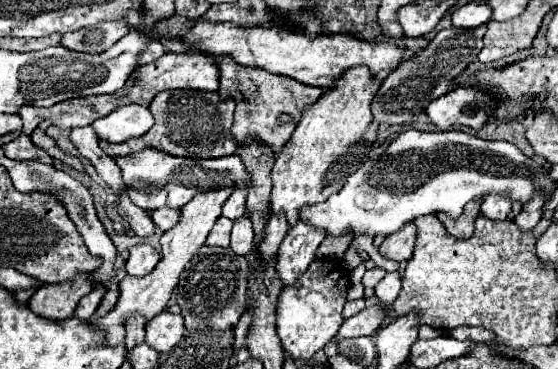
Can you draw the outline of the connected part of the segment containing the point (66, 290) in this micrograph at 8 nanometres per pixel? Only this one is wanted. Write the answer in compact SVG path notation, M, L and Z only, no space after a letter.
M81 272L69 282L41 284L29 300L29 306L39 316L51 320L65 320L67 316L73 316L79 300L93 288L93 276Z

